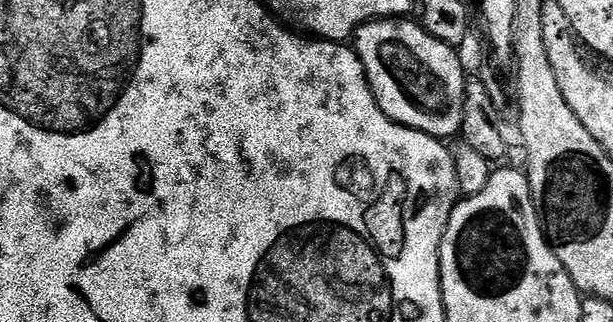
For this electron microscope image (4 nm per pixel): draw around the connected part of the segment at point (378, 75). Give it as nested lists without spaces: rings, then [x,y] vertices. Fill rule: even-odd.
[[[398,18],[374,19],[358,28],[354,36],[354,52],[362,61],[370,89],[386,117],[412,131],[421,131],[441,141],[455,140],[461,134],[466,74],[456,56],[459,55],[457,48],[438,41],[438,37],[430,37],[419,22]]]

